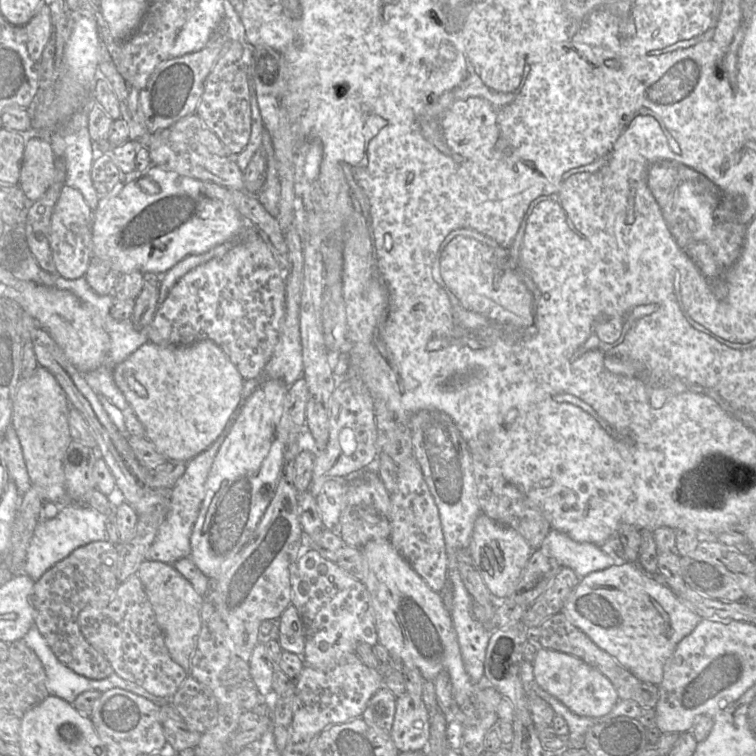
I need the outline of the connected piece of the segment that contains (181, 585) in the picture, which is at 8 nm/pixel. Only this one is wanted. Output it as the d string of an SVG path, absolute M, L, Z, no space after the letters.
M144 560L139 566L137 576L154 610L171 658L189 673L191 657L201 629L203 596L198 594L189 581L168 563Z

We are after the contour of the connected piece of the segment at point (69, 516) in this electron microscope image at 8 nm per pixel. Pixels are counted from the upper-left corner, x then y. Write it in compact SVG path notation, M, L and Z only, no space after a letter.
M71 503L59 507L54 518L39 521L30 539L22 573L37 581L48 569L75 549L95 541L106 540L105 517L93 510Z

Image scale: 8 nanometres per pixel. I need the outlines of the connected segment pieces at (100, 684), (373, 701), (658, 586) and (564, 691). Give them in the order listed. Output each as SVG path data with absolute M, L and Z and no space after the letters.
M33 625L27 632L27 634L22 639L24 643L36 654L36 656L41 661L43 668L45 670L46 674L46 687L48 690L49 695L57 696L62 698L63 700L67 701L68 703L73 703L76 697L81 694L82 692L88 691L88 690L97 690L101 693L112 689L112 688L121 688L125 689L127 691L130 691L136 695L142 696L148 700L151 700L154 703L157 703L159 705L164 704L165 702L171 700L171 698L161 698L154 696L153 694L146 691L144 688L136 685L133 682L127 681L120 676L118 676L116 673L112 673L107 678L101 679L101 680L95 680L95 679L89 679L82 675L79 675L69 668L67 668L65 665L63 665L53 654L49 646L47 645L46 641L42 637L42 635L39 633L37 628Z
M382 686L371 697L361 717L369 726L391 733L396 699L391 690Z
M625 562L584 577L561 610L598 647L641 682L658 685L677 644L702 619L658 575L647 574L638 563Z
M541 648L533 661L535 681L579 716L599 717L608 714L619 701L611 681L596 668L574 655Z

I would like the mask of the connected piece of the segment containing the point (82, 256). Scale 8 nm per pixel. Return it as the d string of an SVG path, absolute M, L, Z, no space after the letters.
M62 185L54 204L50 226L49 247L51 250L51 273L63 279L84 277L92 255L92 211L76 189Z

